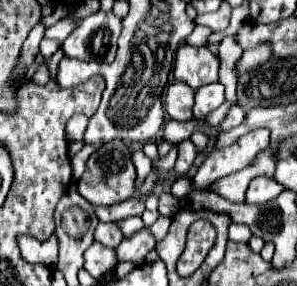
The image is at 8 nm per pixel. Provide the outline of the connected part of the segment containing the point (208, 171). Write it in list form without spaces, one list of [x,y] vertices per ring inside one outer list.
[[[258,128],[240,136],[236,144],[210,152],[210,156],[200,164],[196,176],[192,178],[192,186],[210,186],[218,178],[242,170],[254,160],[258,150],[266,148],[268,136],[270,132],[266,128]]]

